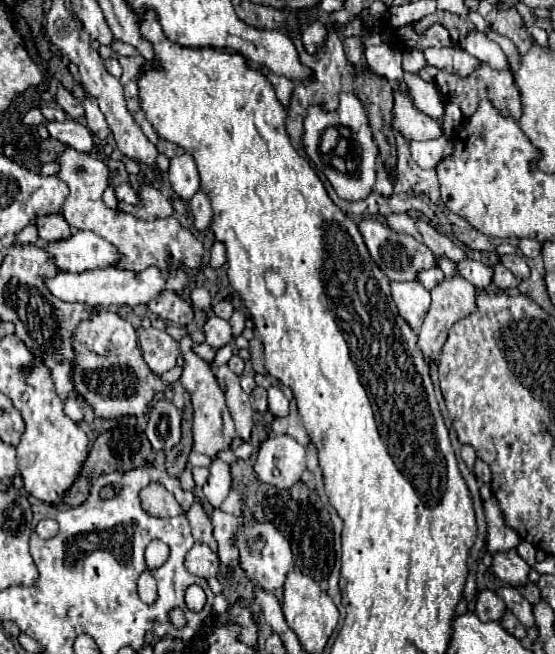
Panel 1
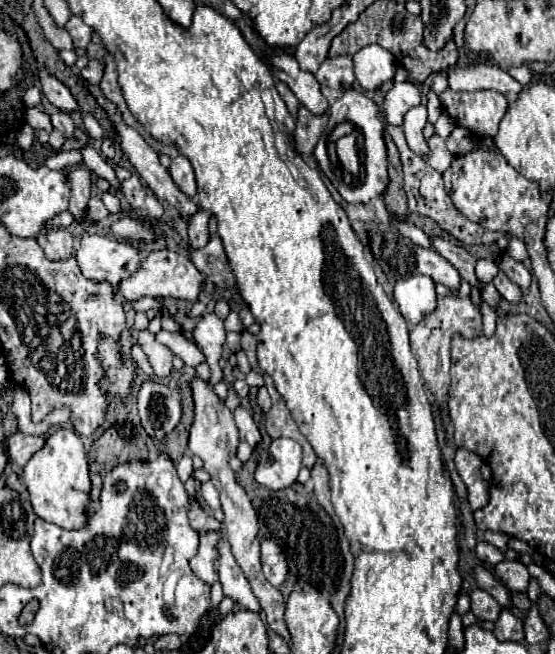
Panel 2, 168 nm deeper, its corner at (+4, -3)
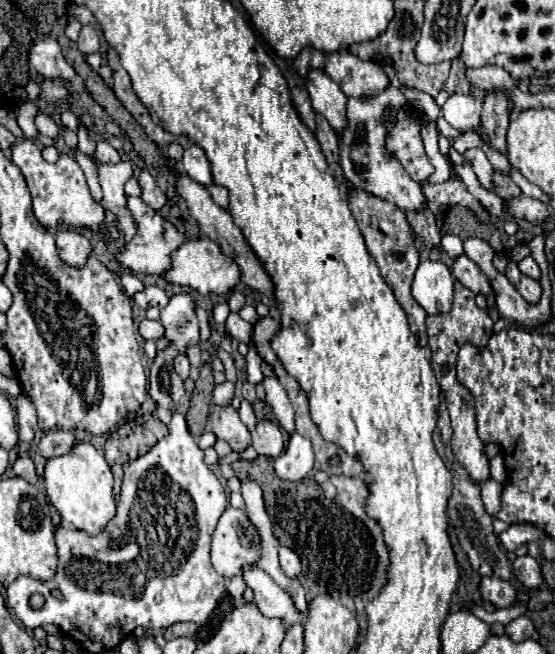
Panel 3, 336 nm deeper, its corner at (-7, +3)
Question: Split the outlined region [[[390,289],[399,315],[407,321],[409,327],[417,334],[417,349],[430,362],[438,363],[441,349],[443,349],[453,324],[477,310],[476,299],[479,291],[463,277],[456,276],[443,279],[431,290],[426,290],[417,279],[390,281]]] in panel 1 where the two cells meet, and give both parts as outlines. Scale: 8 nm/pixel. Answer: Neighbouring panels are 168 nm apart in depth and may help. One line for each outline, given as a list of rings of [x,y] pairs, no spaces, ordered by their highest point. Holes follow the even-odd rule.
[[[453,277],[450,279],[443,279],[442,282],[437,284],[435,288],[430,290],[432,302],[425,315],[425,319],[421,328],[417,330],[417,349],[428,358],[428,361],[438,363],[438,357],[441,354],[441,349],[448,338],[450,329],[455,322],[473,314],[477,310],[476,299],[479,291],[475,286],[468,282],[463,277]]]
[[[417,279],[412,281],[390,281],[390,289],[399,315],[417,333],[432,302],[430,290],[426,290]]]

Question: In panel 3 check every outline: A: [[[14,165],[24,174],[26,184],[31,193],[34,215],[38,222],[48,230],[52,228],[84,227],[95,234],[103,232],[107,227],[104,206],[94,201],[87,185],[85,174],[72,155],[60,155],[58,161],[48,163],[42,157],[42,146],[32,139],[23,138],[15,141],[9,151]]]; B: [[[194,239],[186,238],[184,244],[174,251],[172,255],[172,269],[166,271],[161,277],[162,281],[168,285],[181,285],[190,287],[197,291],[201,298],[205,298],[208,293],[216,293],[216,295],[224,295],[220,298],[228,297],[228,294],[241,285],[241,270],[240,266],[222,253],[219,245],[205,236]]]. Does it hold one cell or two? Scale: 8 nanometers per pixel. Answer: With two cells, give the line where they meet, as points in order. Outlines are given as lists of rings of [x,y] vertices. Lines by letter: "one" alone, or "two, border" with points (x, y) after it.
A: one
B: one

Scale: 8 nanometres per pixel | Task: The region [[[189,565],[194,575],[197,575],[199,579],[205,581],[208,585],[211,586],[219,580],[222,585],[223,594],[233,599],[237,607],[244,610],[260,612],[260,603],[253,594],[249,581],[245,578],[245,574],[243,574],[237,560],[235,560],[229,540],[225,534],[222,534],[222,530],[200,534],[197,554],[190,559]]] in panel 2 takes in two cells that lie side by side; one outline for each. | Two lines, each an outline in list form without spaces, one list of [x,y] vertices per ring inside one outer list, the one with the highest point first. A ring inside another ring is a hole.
[[[222,530],[200,534],[197,554],[189,561],[194,575],[197,575],[199,579],[210,586],[218,580],[218,551],[216,551],[216,545],[221,534]]]
[[[225,534],[219,536],[216,551],[218,551],[218,580],[222,585],[223,594],[233,599],[235,605],[241,609],[260,612],[260,603],[235,560]]]

